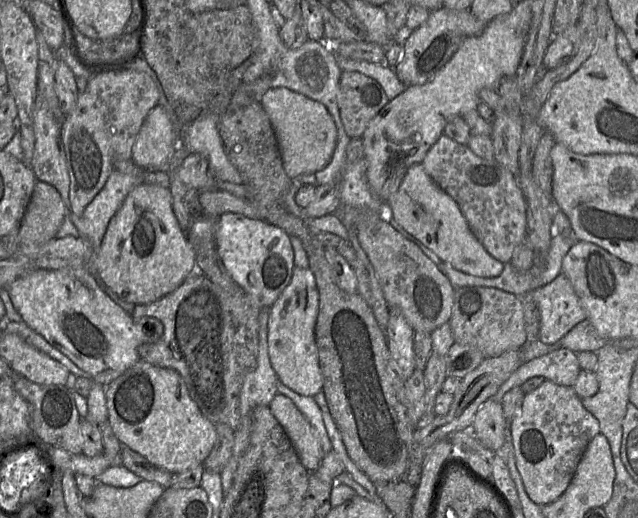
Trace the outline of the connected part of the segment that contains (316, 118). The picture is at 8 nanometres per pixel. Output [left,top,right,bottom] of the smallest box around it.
[261,87,338,180]

